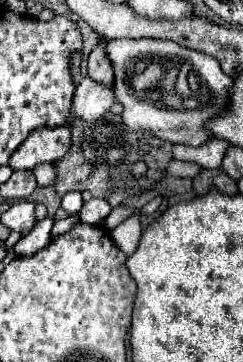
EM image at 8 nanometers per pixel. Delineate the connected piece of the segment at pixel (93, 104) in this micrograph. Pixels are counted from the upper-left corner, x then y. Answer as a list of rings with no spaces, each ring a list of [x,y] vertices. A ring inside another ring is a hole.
[[[74,55],[72,59],[72,75],[76,81],[76,95],[74,95],[74,107],[70,119],[84,119],[92,121],[110,111],[110,107],[116,103],[114,85],[106,87],[90,77],[80,75],[80,55]]]

